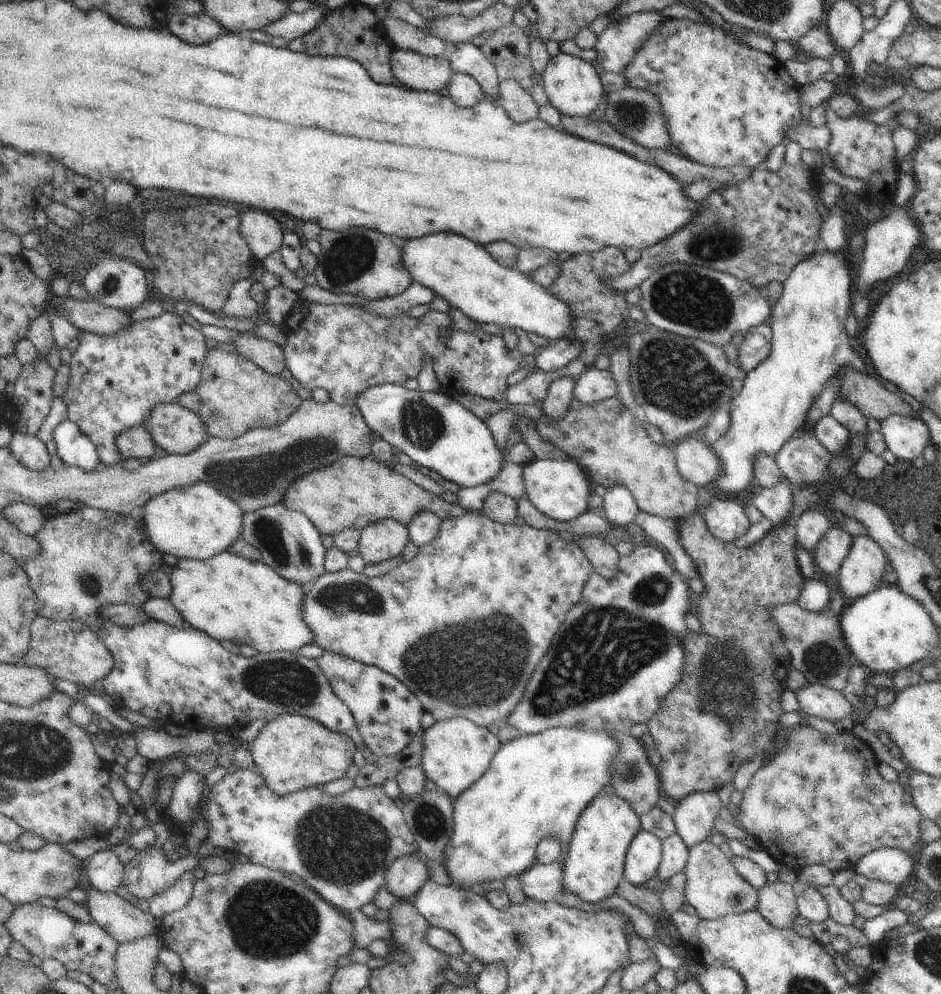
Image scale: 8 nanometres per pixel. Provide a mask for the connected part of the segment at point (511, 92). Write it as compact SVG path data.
M505 79L499 82L500 99L496 102L507 114L512 114L518 122L526 122L539 117L539 106L533 100L528 91L524 91L522 86L513 79Z

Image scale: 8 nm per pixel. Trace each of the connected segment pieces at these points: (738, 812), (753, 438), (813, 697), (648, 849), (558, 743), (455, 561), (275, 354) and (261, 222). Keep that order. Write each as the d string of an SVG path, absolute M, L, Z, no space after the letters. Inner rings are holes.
M804 723L794 728L791 733L788 733L788 736L788 744L777 754L773 753L769 756L768 760L772 760L772 762L756 772L756 776L751 779L748 788L744 790L742 803L734 808L734 813L738 822L742 824L742 828L756 840L762 850L766 851L770 857L783 867L789 867L793 870L800 871L811 865L822 864L835 874L842 870L854 870L855 865L864 856L881 847L895 847L908 853L915 846L920 839L919 825L924 819L913 806L911 794L904 785L897 781L886 782L880 776L880 772L878 772L880 762L868 744L856 738L852 732L843 731L836 735L830 735L819 732Z
M821 245L814 255L790 272L784 282L782 298L771 308L768 319L773 331L771 352L755 370L747 374L740 394L730 400L727 408L731 422L727 432L710 446L721 465L718 477L712 482L713 494L716 489L731 496L740 495L755 479L753 471L757 457L767 455L775 458L782 446L801 432L812 404L822 395L824 382L835 376L841 367L851 365L854 371L867 374L864 362L852 350L851 336L845 328L853 303L850 270L846 246L837 254L832 254Z
M818 684L802 688L796 697L805 715L823 720L840 721L851 717L854 710L840 691Z
M641 829L627 849L623 879L632 885L646 885L656 876L661 857L661 841Z
M555 727L540 733L522 735L521 738L502 744L492 758L488 771L454 800L455 826L443 861L453 881L452 886L474 891L481 883L519 877L537 861L538 844L547 837L557 837L561 848L568 848L582 812L601 794L604 787L611 784L613 759L619 754L619 743L609 732L586 731L580 727Z
M468 512L442 521L438 535L431 544L420 547L413 560L404 561L403 564L390 570L385 576L366 577L363 573L357 574L348 567L336 573L323 573L306 589L303 599L303 619L314 632L315 640L312 643L323 648L324 651L351 657L356 661L376 666L387 674L393 675L417 697L424 710L430 713L436 721L463 717L479 726L495 729L498 724L505 722L522 699L526 682L530 680L534 668L538 666L538 662L546 654L548 646L552 644L552 638L554 638L556 630L560 628L560 624L566 619L566 614L580 600L582 590L585 590L588 578L593 573L593 565L583 554L580 546L574 541L566 542L555 531L536 529L527 523L522 526L516 526L513 523L504 525L491 520L482 513ZM428 624L430 624L430 666L428 666ZM522 646L526 648L524 668L520 668L522 666ZM456 668L458 668L458 674L476 674L476 678L486 678L486 680L470 682L468 676L458 676L458 680L456 680L456 676L454 676Z
M244 332L233 343L238 351L236 353L254 362L271 376L279 376L286 368L282 348L252 332Z
M260 209L250 210L239 216L240 233L252 252L257 265L274 252L279 251L283 242L283 232L280 224Z

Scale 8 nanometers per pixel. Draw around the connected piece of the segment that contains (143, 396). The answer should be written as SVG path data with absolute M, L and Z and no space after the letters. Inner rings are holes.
M167 311L158 318L143 320L117 334L98 335L81 331L77 338L80 346L70 360L70 382L62 396L68 407L68 419L94 442L100 462L106 466L113 466L123 461L115 441L122 432L146 425L157 405L175 402L182 394L196 391L209 352L207 339L201 330L186 324L180 313L171 314Z

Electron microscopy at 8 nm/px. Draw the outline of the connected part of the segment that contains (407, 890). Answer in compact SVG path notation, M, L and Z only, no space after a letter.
M420 851L399 857L386 870L386 885L391 894L398 898L414 899L414 896L422 889L422 886L430 879L426 862L420 860Z

